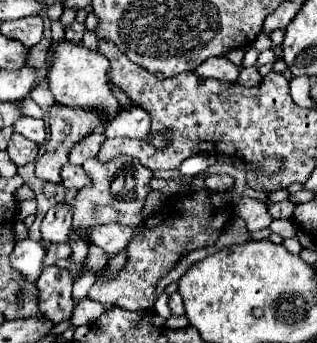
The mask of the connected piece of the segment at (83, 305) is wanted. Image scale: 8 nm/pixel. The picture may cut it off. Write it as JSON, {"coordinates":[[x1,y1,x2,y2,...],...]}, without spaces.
{"coordinates":[[90,297,82,299,76,307,74,307,74,325,92,325,104,311,108,311,108,305,102,305,98,301,92,301]]}

